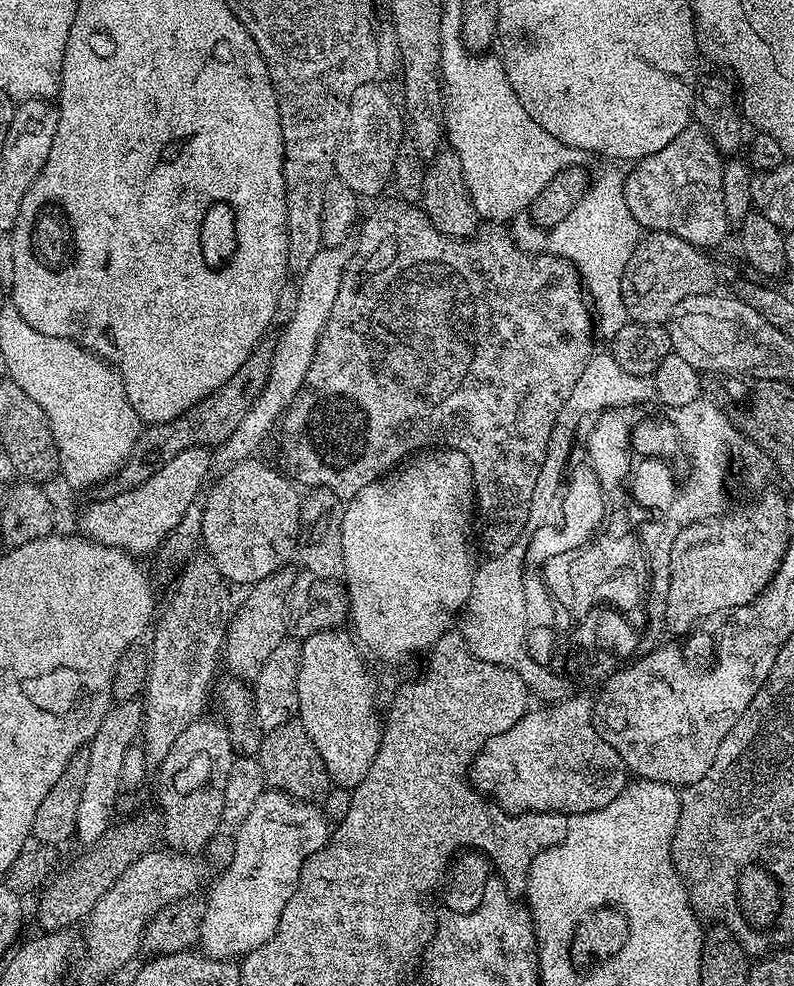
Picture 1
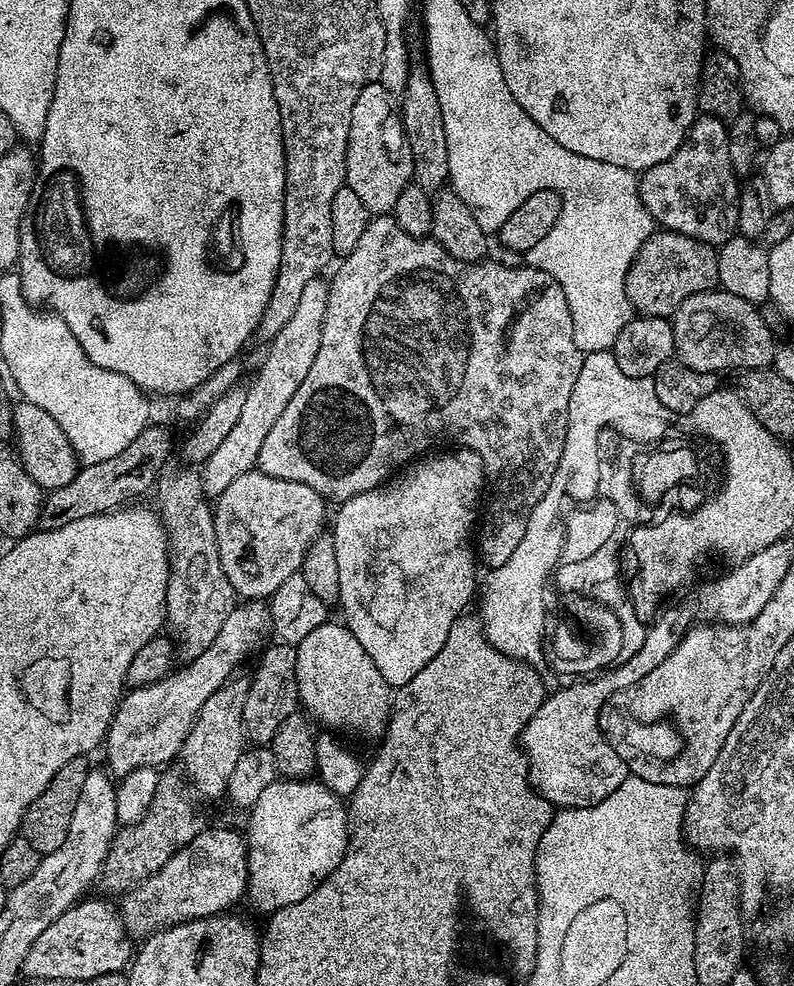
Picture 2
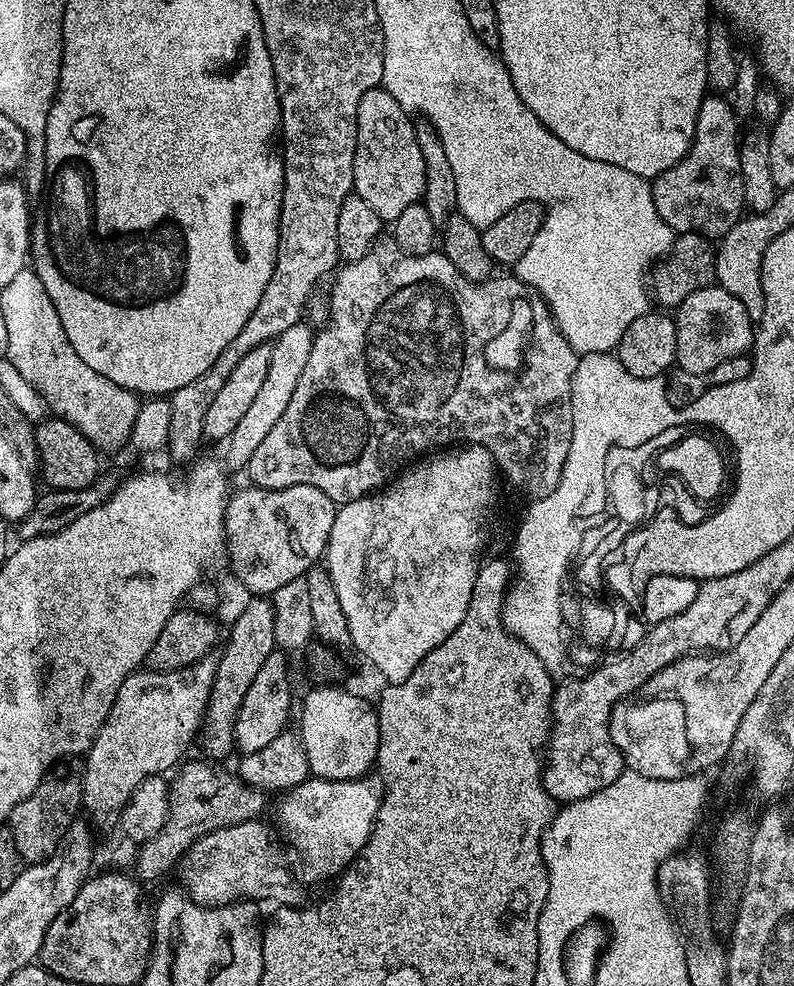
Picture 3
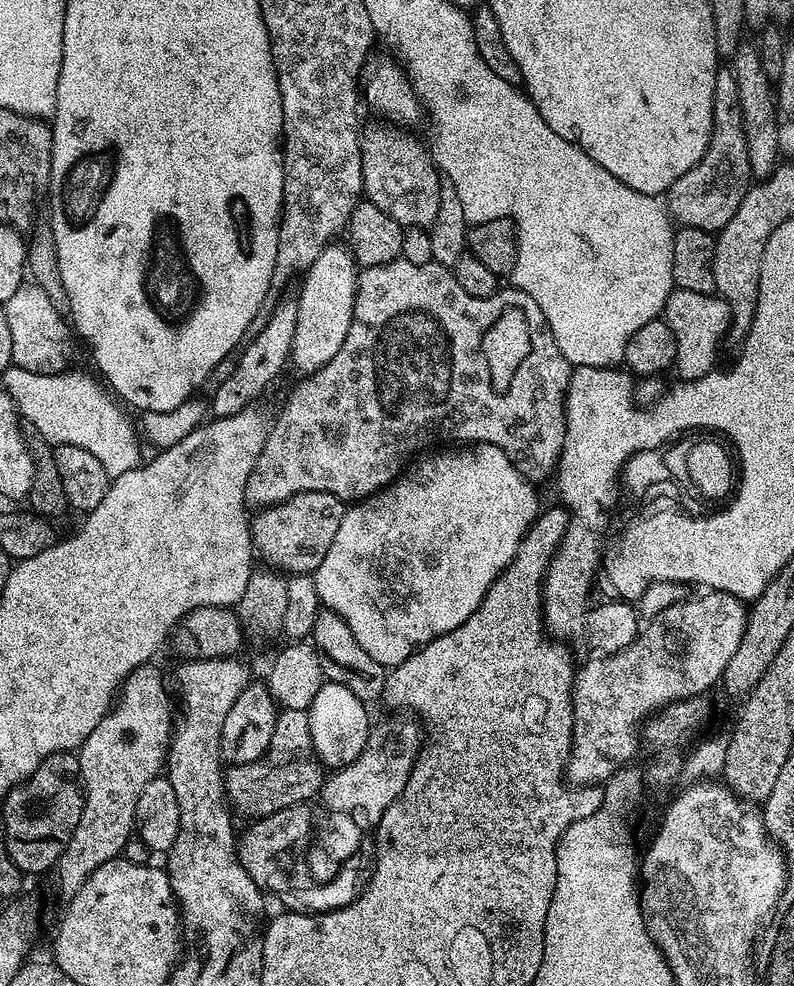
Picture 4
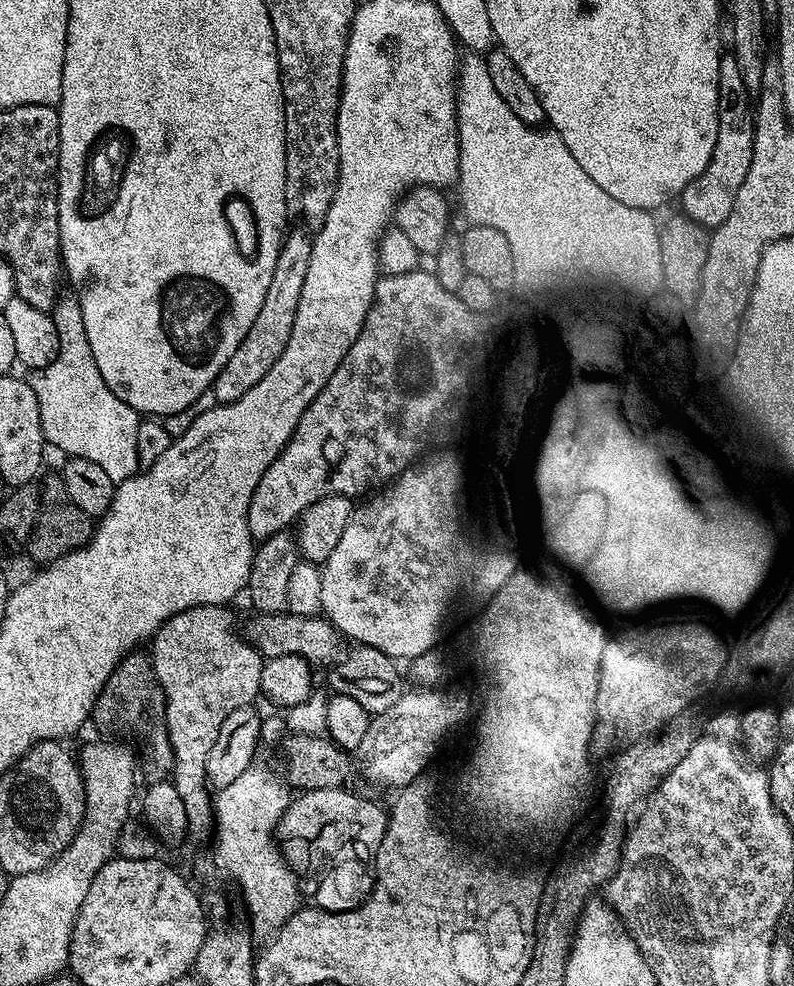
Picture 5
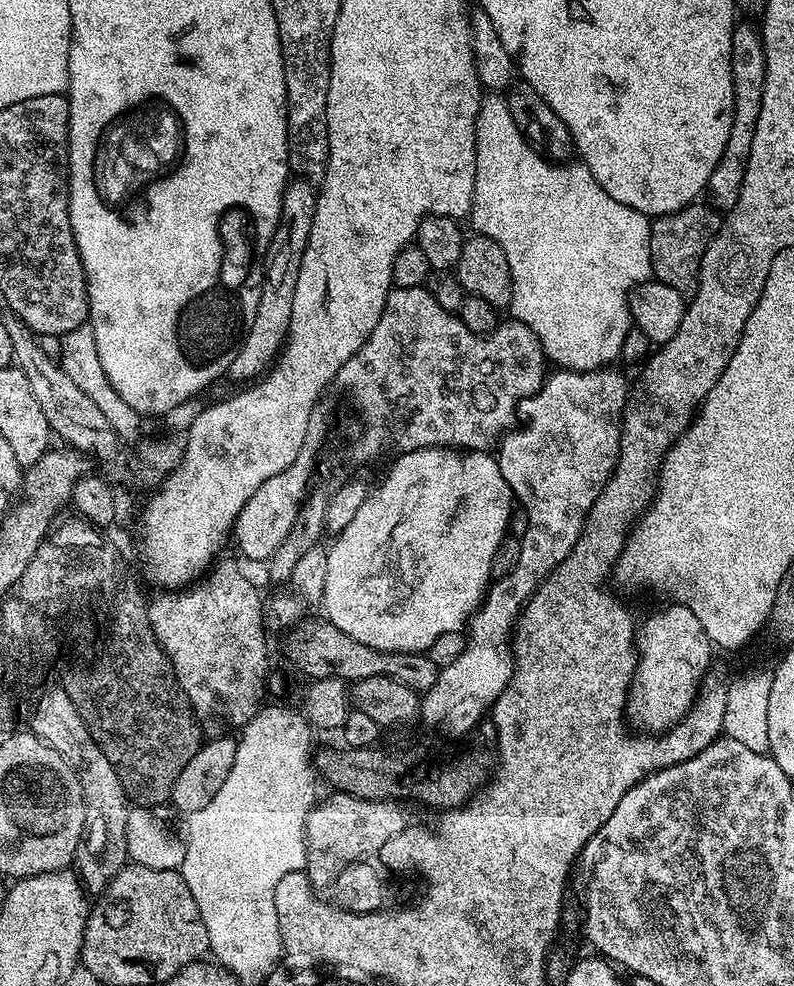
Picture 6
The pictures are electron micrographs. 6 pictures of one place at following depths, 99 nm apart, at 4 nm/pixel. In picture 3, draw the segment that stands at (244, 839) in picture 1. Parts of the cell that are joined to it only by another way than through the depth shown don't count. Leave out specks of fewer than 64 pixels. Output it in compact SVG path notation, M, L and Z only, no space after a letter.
M309 778L287 789L279 797L281 800L276 808L276 820L304 867L305 881L324 880L327 876L339 877L368 843L368 835L376 825L382 799L377 785L375 788L369 780L328 781Z

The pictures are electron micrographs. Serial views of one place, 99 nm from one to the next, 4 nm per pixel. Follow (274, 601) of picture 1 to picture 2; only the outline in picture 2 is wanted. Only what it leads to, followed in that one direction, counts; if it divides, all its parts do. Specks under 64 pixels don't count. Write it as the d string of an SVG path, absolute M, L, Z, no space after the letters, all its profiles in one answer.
M244 600L237 603L234 610L230 610L230 618L226 618L226 623L222 625L222 630L218 630L218 638L198 654L198 658L185 663L182 669L173 670L168 675L163 676L158 682L150 686L141 688L128 688L120 697L120 703L116 706L116 712L112 715L112 725L108 727L108 734L104 738L102 753L108 759L106 768L113 777L121 778L130 774L136 768L152 767L159 769L161 766L168 766L171 760L175 761L180 755L180 750L194 722L198 718L198 710L202 710L202 702L218 690L227 680L231 680L237 675L240 663L248 655L259 653L265 647L266 641L273 635L272 615L268 609L268 604L264 600Z

